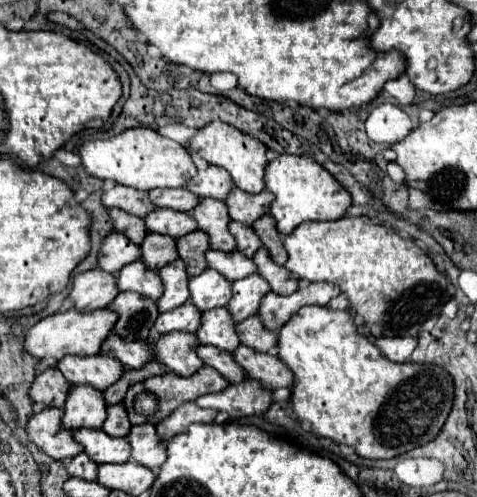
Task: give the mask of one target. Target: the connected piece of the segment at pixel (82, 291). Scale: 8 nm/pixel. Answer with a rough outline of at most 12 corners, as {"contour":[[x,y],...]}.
{"contour":[[79,273],[69,299],[79,313],[103,309],[117,297],[111,273]]}

